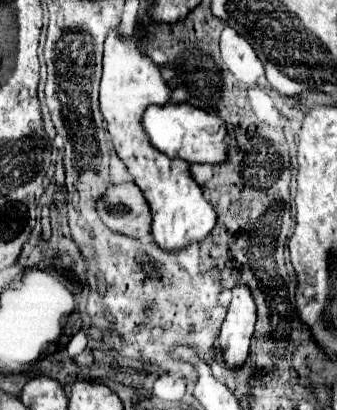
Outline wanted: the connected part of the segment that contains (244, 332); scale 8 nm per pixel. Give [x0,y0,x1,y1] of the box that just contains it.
[219,285,257,369]

